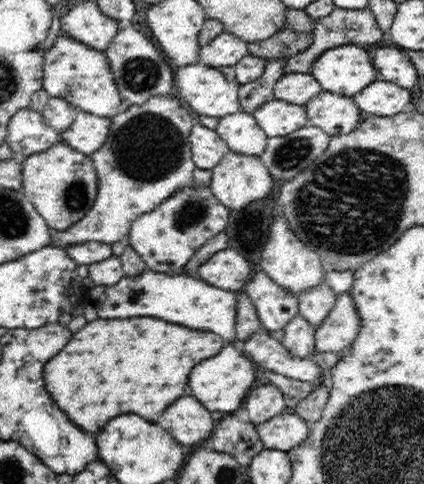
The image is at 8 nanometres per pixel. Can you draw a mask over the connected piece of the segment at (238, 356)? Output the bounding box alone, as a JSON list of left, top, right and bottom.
[189,338,256,415]

